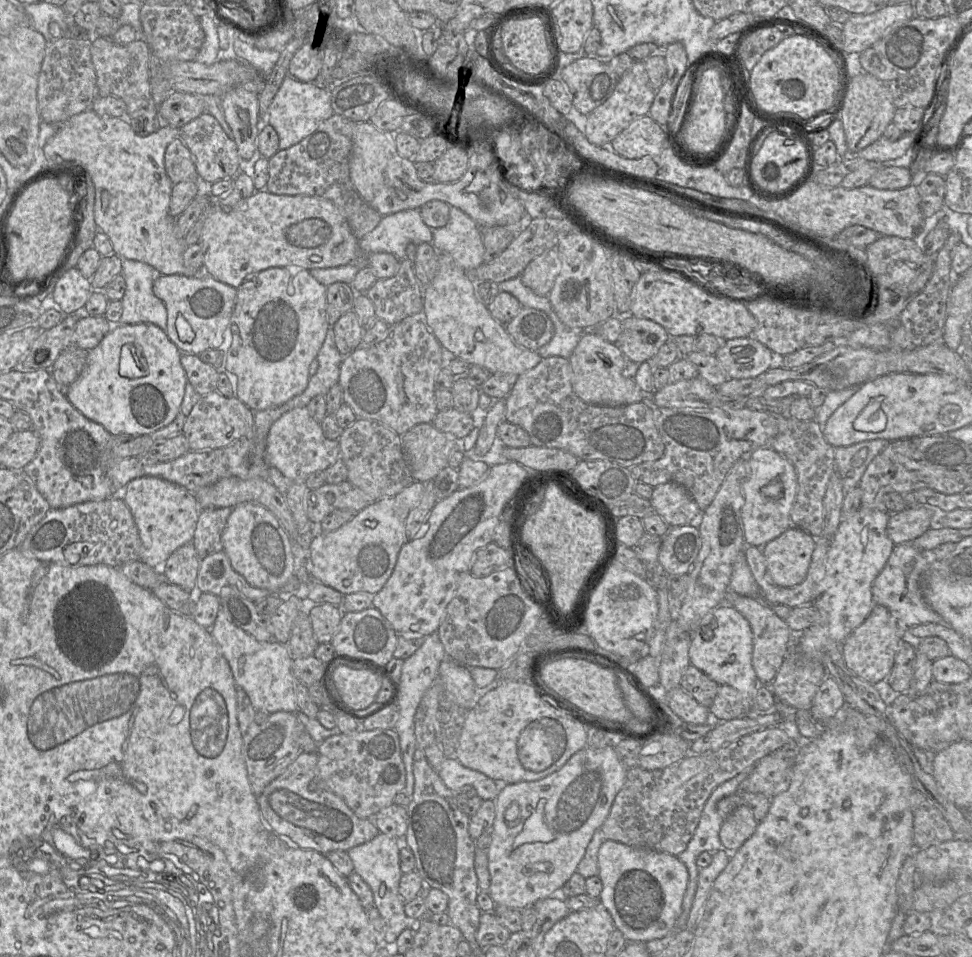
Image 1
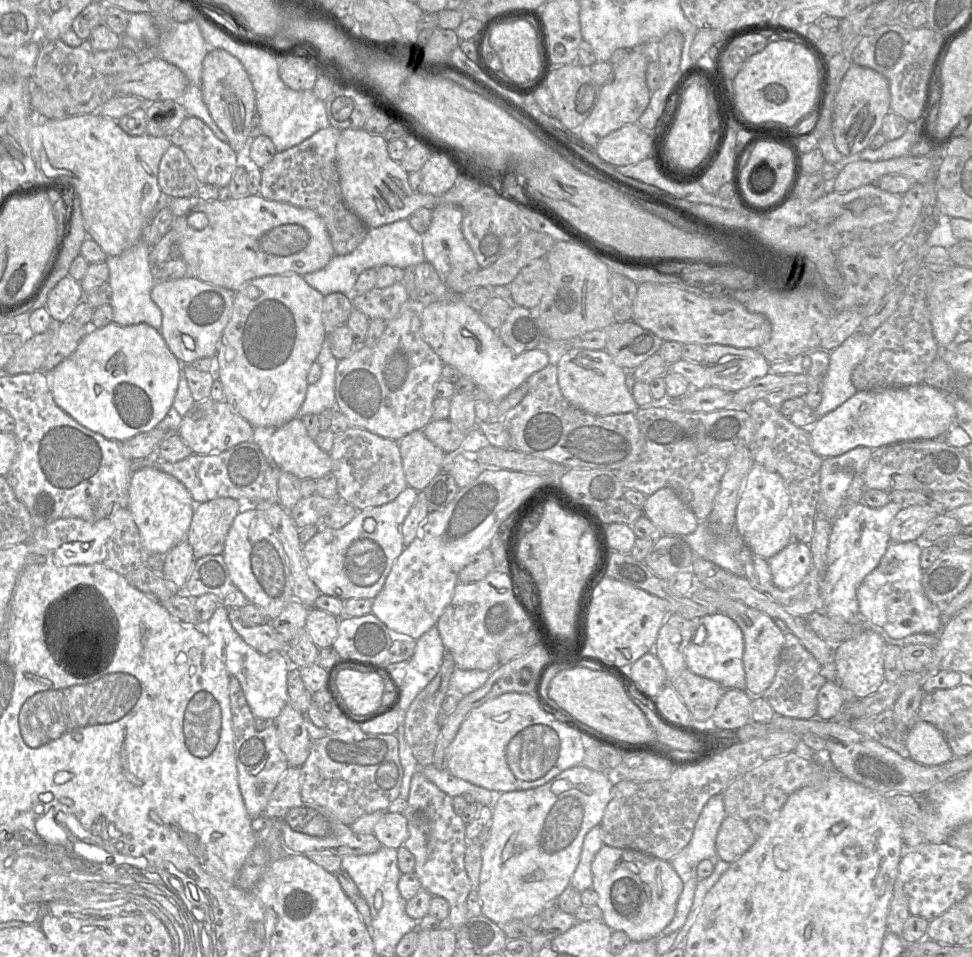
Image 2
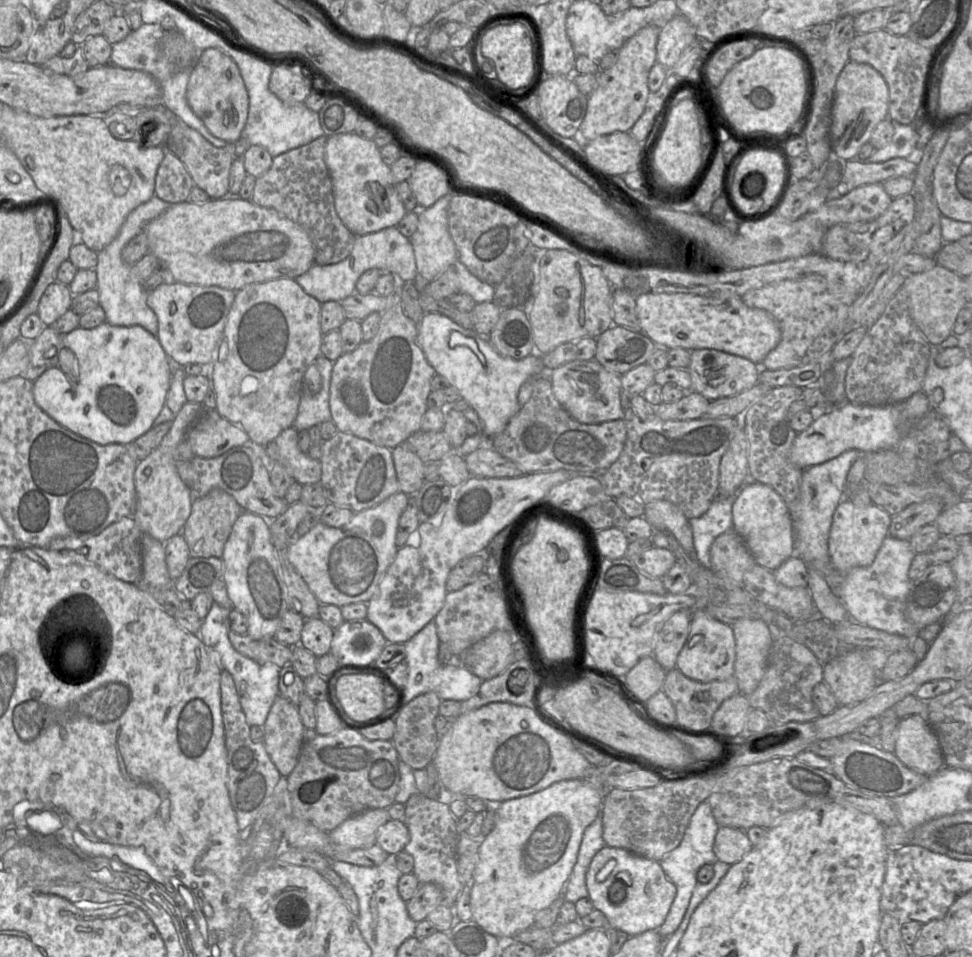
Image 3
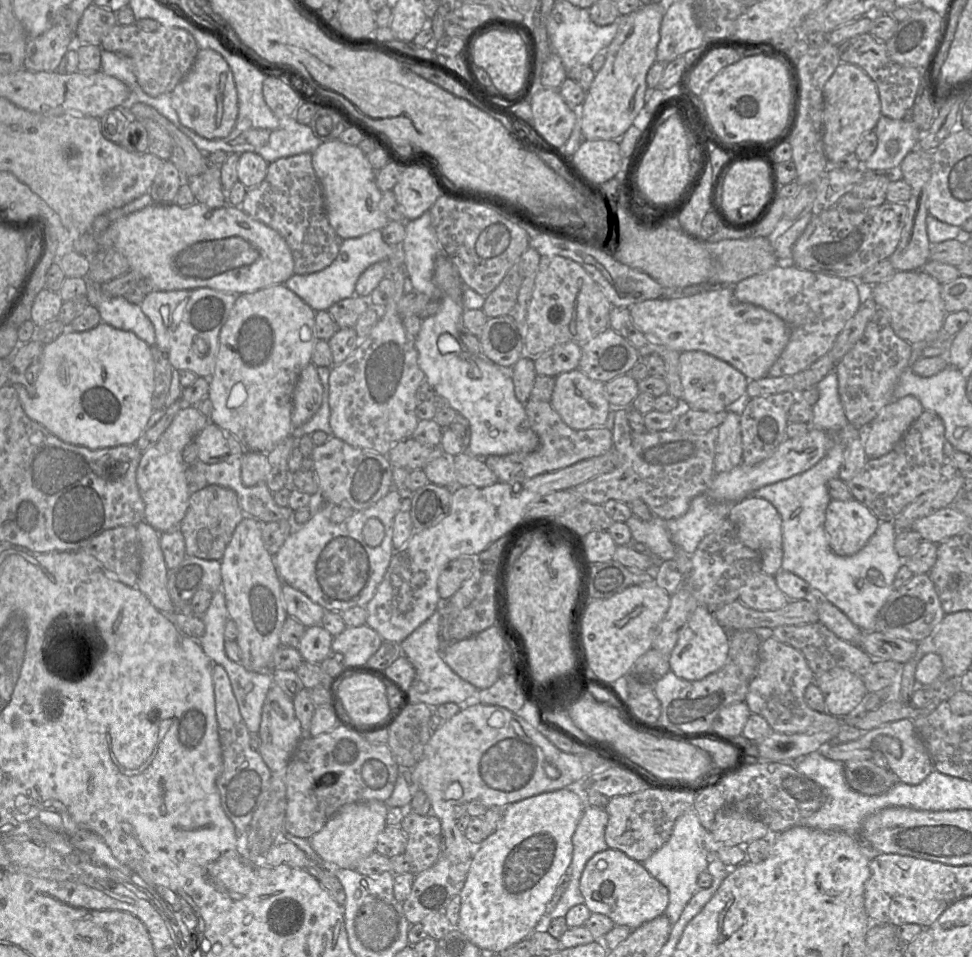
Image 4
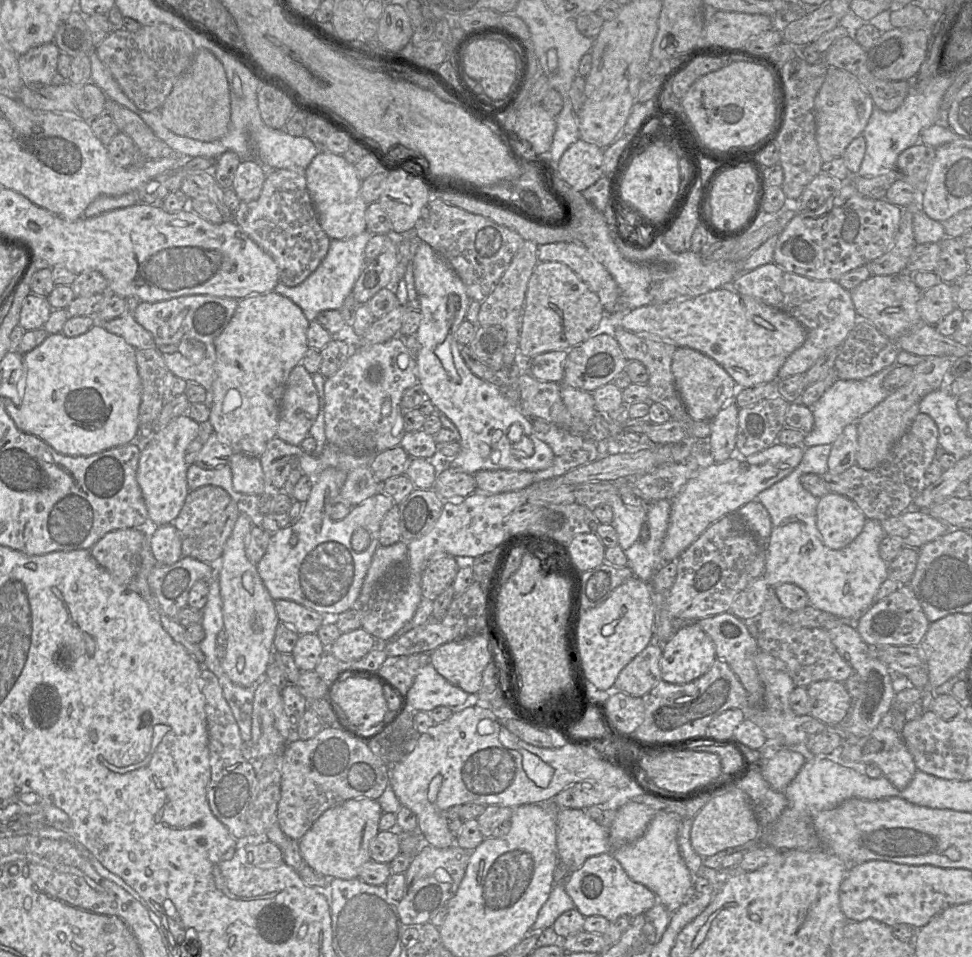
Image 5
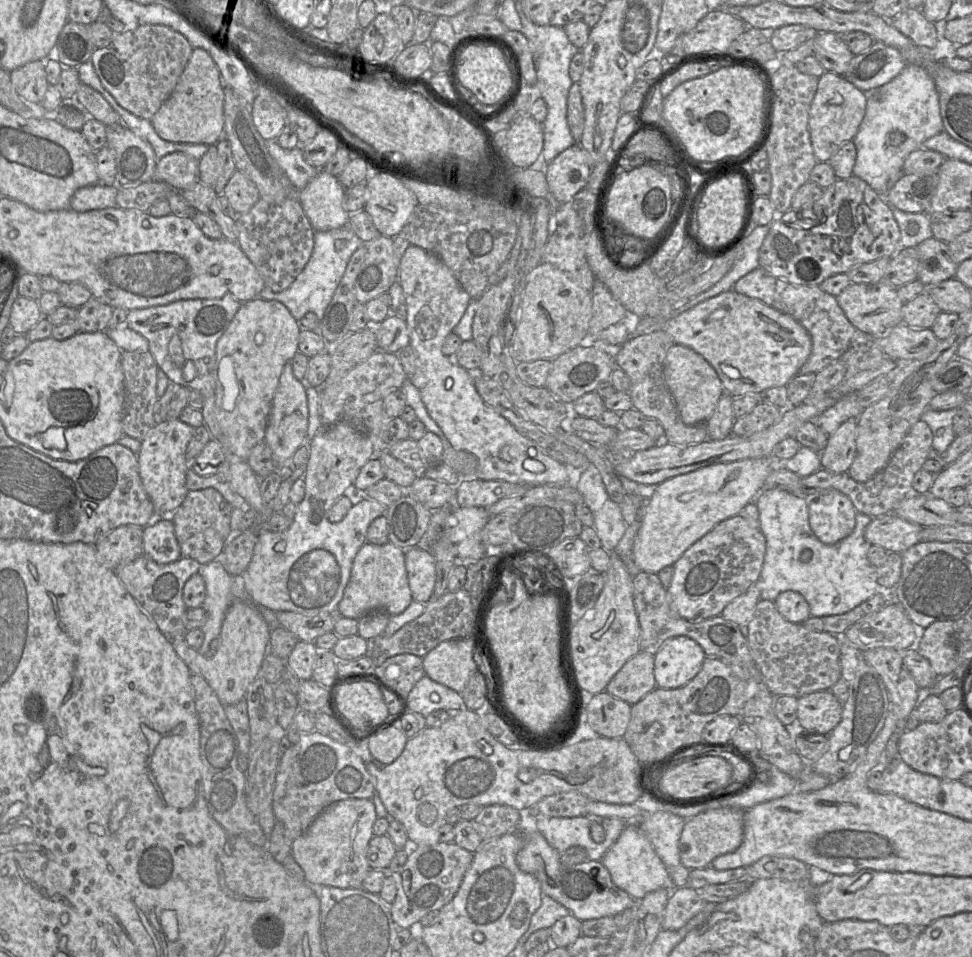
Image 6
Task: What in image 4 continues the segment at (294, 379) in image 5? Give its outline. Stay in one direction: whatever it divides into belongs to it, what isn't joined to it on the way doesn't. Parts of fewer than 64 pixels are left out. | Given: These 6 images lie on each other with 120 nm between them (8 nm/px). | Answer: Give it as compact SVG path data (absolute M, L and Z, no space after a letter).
M310 363L300 373L293 393L293 428L309 421L319 410L323 399L323 386L317 367Z

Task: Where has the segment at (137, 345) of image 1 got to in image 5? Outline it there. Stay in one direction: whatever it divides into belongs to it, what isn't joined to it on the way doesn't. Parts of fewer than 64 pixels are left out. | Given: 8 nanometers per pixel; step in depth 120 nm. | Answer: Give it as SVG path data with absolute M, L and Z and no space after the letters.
M95 323L87 332L67 337L61 332L50 334L36 348L23 355L26 371L24 395L19 403L4 399L7 413L18 429L35 435L57 452L70 456L90 456L122 446L140 430L139 407L142 383L136 362L136 349L122 337Z

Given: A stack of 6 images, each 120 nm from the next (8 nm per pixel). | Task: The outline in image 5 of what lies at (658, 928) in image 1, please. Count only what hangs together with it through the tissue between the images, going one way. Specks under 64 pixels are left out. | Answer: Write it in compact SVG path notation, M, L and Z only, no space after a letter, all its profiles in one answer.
M612 853L588 858L577 871L570 875L565 890L573 900L575 908L584 917L602 916L610 922L621 916L634 918L658 903L655 893L646 886L631 880Z

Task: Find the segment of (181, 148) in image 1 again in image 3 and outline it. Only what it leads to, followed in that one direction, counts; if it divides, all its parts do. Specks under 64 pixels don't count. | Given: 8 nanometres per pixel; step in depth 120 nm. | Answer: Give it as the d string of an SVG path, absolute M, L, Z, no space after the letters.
M166 151L157 170L155 195L169 204L186 202L194 185L182 161L171 151Z

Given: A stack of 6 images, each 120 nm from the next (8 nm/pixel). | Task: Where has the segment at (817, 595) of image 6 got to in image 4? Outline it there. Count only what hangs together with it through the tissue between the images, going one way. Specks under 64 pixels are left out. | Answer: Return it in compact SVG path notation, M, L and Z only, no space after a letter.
M836 443L812 468L788 479L766 485L751 495L768 500L780 514L782 519L782 570L804 579L814 593L839 608L861 631L869 632L875 631L877 615L894 591L893 581L897 571L903 565L903 559L895 551L896 528L891 521L881 521L867 544L853 555L839 556L830 549L824 527L826 509L832 500L828 493L827 482L838 477L845 446L845 443Z

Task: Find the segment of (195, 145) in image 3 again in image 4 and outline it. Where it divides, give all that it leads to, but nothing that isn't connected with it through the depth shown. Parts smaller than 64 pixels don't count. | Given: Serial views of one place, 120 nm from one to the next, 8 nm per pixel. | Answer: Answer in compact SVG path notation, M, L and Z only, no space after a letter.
M210 165L208 169L196 176L186 179L196 203L210 208L221 208L228 205L227 192L221 183L220 166Z

